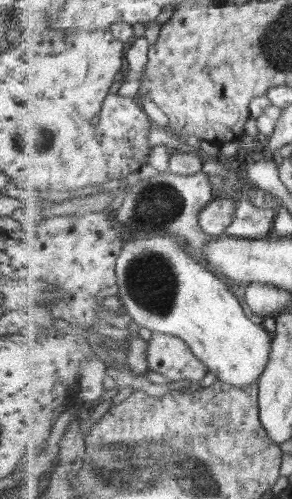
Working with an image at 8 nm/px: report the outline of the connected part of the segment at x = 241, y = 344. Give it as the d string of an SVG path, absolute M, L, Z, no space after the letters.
M165 231L126 239L116 262L119 297L126 313L152 333L183 339L219 380L236 387L259 382L271 360L274 335L249 320L217 271L197 262L184 243Z

